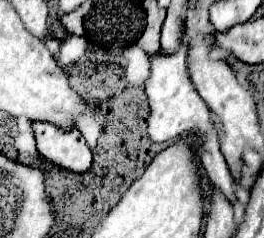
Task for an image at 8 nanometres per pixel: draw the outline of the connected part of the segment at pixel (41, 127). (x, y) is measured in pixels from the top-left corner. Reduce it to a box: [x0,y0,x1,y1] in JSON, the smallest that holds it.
[33,122,93,172]

